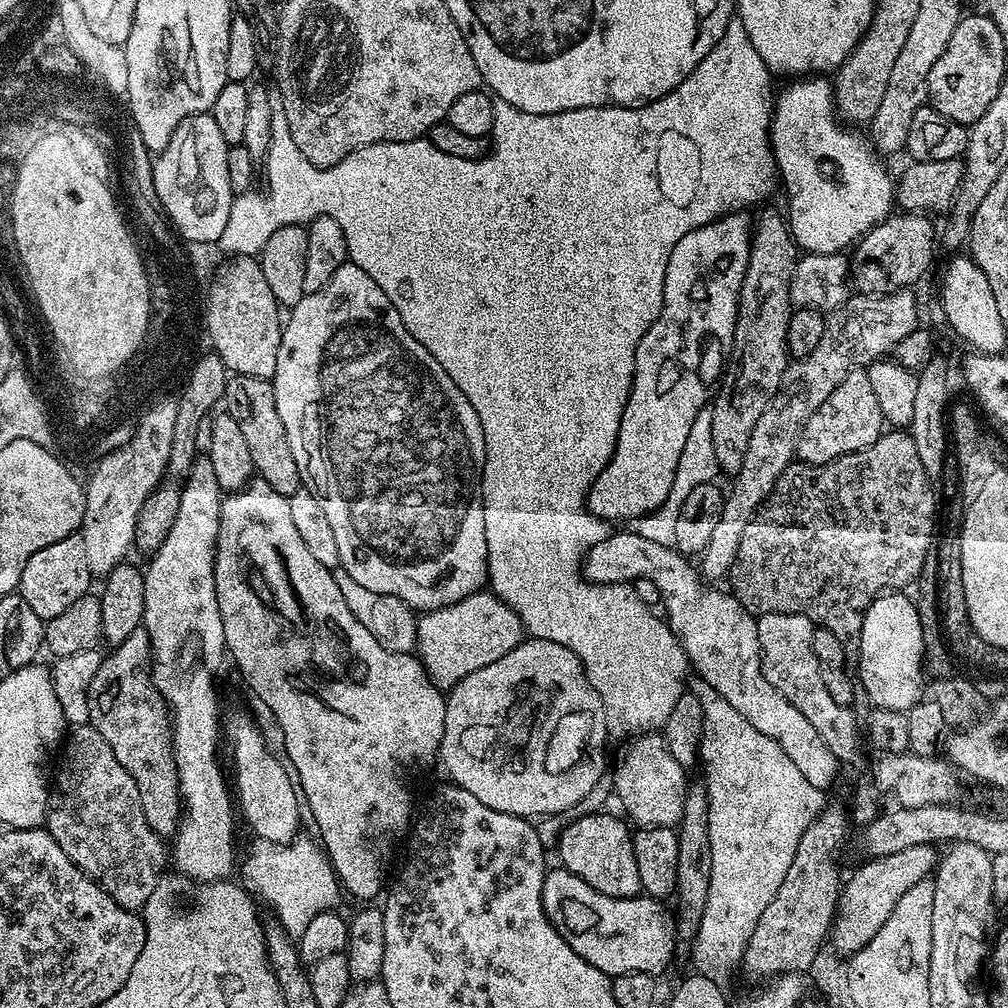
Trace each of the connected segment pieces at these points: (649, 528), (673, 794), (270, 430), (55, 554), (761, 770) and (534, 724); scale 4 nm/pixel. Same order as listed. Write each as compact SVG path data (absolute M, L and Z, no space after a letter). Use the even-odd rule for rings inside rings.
M705 406L702 410L698 410L698 418L694 418L694 422L690 426L690 434L684 443L682 458L678 458L678 470L674 470L674 482L670 485L670 492L666 494L666 500L662 502L662 506L658 506L653 512L647 512L635 521L634 531L642 534L642 538L646 538L649 542L658 542L659 545L667 548L673 547L678 510L682 510L682 502L686 502L686 498L693 492L694 486L711 484L721 475L718 457L714 455L713 426L714 414L711 407Z
M641 734L629 739L627 744L628 749L621 754L616 764L616 792L620 795L621 806L628 811L627 819L640 828L670 828L679 825L684 809L684 795L689 786L689 781L684 780L686 769L674 760L663 735Z
M229 375L222 404L228 415L234 418L234 422L238 422L242 438L246 438L255 475L267 482L272 489L278 490L278 494L293 496L302 485L298 465L294 463L294 454L290 451L290 442L286 438L286 426L282 426L282 418L278 418L271 380Z
M79 534L66 538L58 538L58 542L50 542L50 546L42 546L38 554L30 554L30 562L22 570L18 594L26 598L26 603L38 618L47 621L58 618L78 598L89 595L88 588L94 583L90 565L86 563L86 542L82 542Z
M699 678L691 681L690 692L697 696L698 702L702 706L702 714L704 715L704 730L701 734L699 745L699 759L704 760L704 776L703 779L708 785L708 813L710 814L710 894L706 894L706 910L702 914L702 922L698 926L698 934L693 936L690 941L692 947L692 964L697 973L702 976L708 976L717 982L724 982L724 979L731 974L732 969L741 967L744 959L744 951L750 942L750 934L754 934L754 926L758 926L758 918L762 918L762 910L766 910L766 906L770 906L770 902L774 899L774 894L778 894L778 886L782 886L782 878L786 878L786 870L790 870L790 862L794 862L794 850L798 850L798 842L802 838L802 834L806 834L806 830L810 826L810 822L814 822L814 818L824 807L826 807L825 793L821 789L810 786L810 782L806 782L806 777L798 771L798 766L794 766L794 762L790 762L790 758L786 758L786 750L782 750L782 746L778 746L778 742L774 742L774 738L766 738L766 734L762 734L762 730L754 730L754 726L750 726L750 722L746 722L746 718L742 718L742 714L738 714L738 710L734 710L734 706L730 706L730 702L726 702L726 698L722 698L722 694L718 694L710 685Z
M535 638L525 639L510 654L502 654L498 662L490 662L490 666L482 666L474 670L474 674L466 674L462 682L458 682L446 696L446 730L440 743L439 763L444 763L448 771L447 779L457 784L462 790L470 790L478 802L490 806L490 810L502 810L506 814L514 814L525 818L532 816L556 816L559 812L568 812L575 804L580 804L596 788L600 775L604 772L604 735L609 735L610 729L606 719L602 698L590 686L588 676L584 672L584 663L566 646L549 640Z

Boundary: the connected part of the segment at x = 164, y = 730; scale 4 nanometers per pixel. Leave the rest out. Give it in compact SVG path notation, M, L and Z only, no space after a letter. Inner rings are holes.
M143 626L134 630L126 642L115 645L109 652L112 653L107 653L102 666L98 666L94 682L90 682L88 723L106 738L106 746L122 762L122 770L134 778L146 822L160 837L171 838L180 827L182 801L172 757L172 718L152 681L152 647L147 630Z

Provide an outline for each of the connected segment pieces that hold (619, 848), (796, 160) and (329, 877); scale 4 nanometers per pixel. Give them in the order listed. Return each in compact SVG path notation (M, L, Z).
M604 812L580 816L573 824L566 825L560 836L559 863L594 886L594 890L614 898L635 896L641 891L638 862L634 862L633 833L628 832L629 825L621 820L616 816L607 816Z
M816 74L811 78L796 78L788 84L784 89L779 89L778 95L774 100L772 109L772 131L770 139L772 141L772 154L776 158L776 171L778 173L779 183L784 183L784 188L788 191L788 208L786 207L786 219L788 228L792 231L792 238L796 242L797 249L803 250L805 253L812 254L834 254L843 253L845 250L851 249L861 236L870 231L873 225L882 223L894 212L894 176L884 169L885 161L879 152L872 147L872 141L867 135L859 136L859 131L846 130L845 125L837 117L836 106L833 101L833 81L825 78L823 75Z
M256 838L251 842L252 849L245 860L243 857L238 868L242 887L253 897L261 901L264 899L276 911L275 919L286 930L286 934L293 938L306 934L306 926L310 926L318 914L333 911L337 907L336 903L342 897L342 885L317 841L297 838L288 844L279 844Z

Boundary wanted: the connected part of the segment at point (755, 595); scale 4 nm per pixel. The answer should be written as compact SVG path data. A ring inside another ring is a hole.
M904 430L885 431L870 446L866 446L862 450L851 452L845 456L839 456L825 464L805 464L803 462L793 462L789 464L787 470L778 478L772 492L768 495L768 499L760 505L756 515L753 516L750 523L746 526L746 530L742 530L742 542L738 542L738 554L734 558L732 571L730 573L730 581L732 580L732 588L730 587L731 595L735 596L736 601L738 601L747 612L753 613L757 617L765 616L766 614L802 614L806 618L810 618L813 624L825 628L826 630L830 630L830 634L834 634L834 638L838 638L838 642L842 642L842 650L846 654L846 666L848 667L849 673L859 673L860 639L862 638L862 622L864 621L866 610L875 602L875 600L877 600L877 598L883 596L885 592L889 590L904 590L908 583L918 578L919 571L922 570L924 559L926 559L928 552L933 551L934 536L932 540L932 531L936 528L936 492L932 489L932 486L934 486L934 480L926 474L926 469L922 466L921 459L918 458L917 447L914 446L914 438Z

